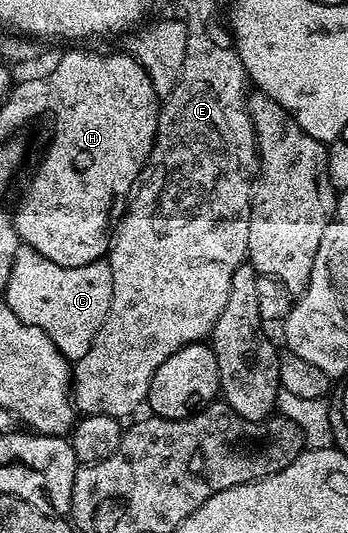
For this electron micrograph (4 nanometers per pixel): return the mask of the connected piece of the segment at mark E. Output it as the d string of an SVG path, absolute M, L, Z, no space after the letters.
M201 18L198 22L188 23L188 38L186 40L186 56L183 60L182 74L168 97L164 99L157 115L157 135L153 141L153 151L149 154L144 171L139 179L139 185L132 191L114 231L113 241L107 255L111 268L111 308L91 344L91 348L79 359L71 370L71 401L82 415L106 414L118 420L125 417L144 403L149 396L151 376L159 372L159 364L167 360L167 356L175 356L179 348L190 346L192 342L205 342L212 335L215 320L219 320L219 312L223 312L223 304L227 304L227 292L231 292L231 276L235 276L235 268L246 261L249 252L249 221L251 220L251 200L253 186L251 180L256 179L259 169L257 156L257 134L253 131L253 121L249 115L247 105L247 75L241 57L232 45L224 46L217 38L209 33L213 26L207 19Z

